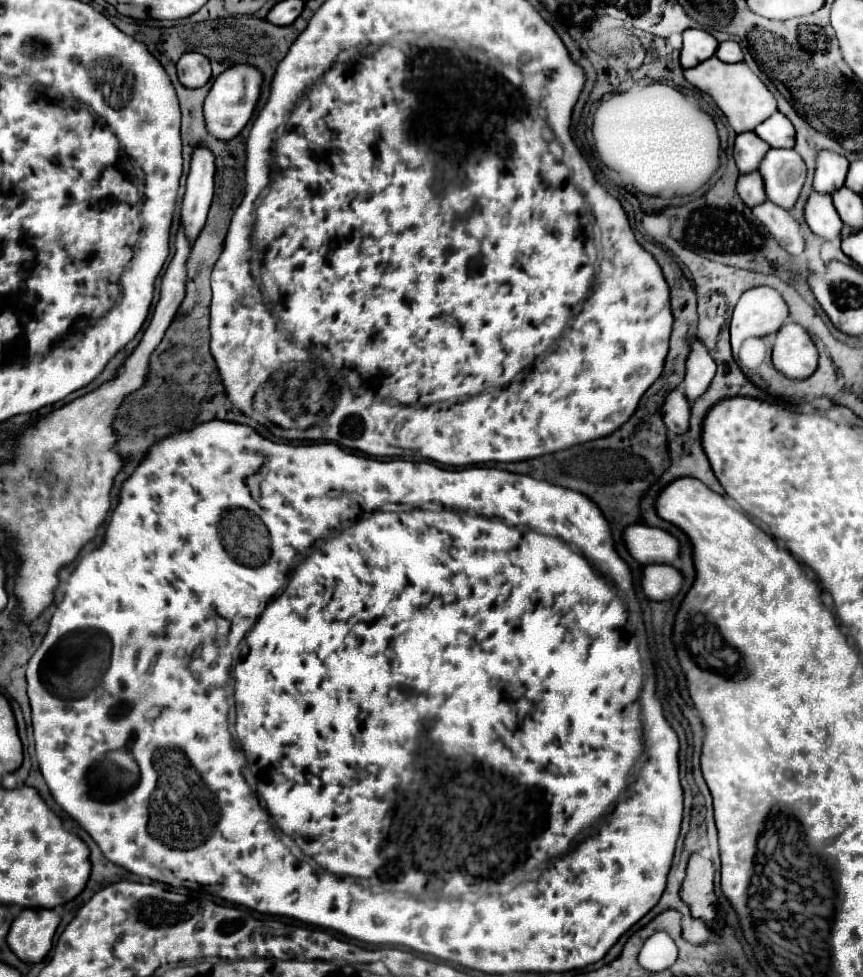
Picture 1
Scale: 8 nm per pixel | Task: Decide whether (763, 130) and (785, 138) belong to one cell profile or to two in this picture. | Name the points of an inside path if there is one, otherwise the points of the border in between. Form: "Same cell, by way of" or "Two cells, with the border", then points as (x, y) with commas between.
Same cell, by way of (774, 139)

